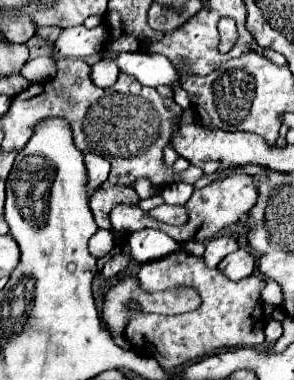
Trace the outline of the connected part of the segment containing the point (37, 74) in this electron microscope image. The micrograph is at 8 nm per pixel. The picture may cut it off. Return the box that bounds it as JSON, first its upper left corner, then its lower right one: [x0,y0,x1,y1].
[22,58,56,82]

